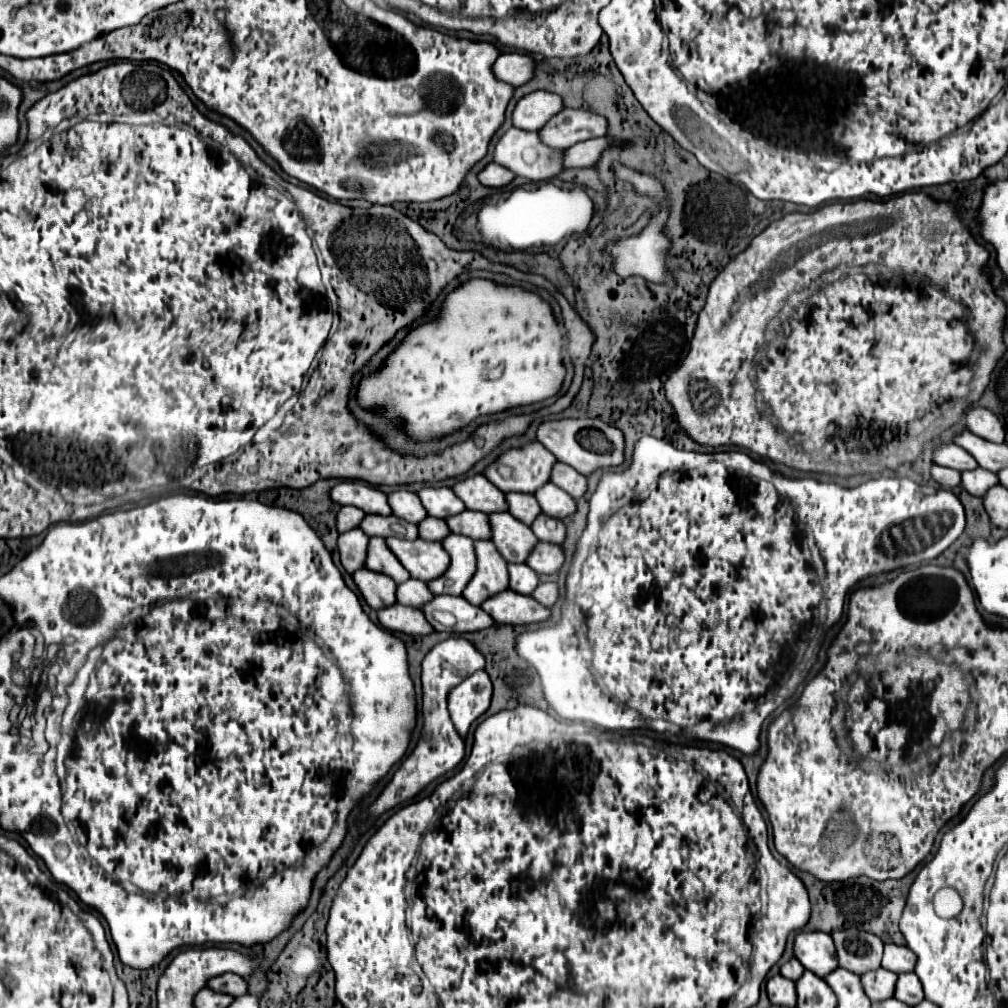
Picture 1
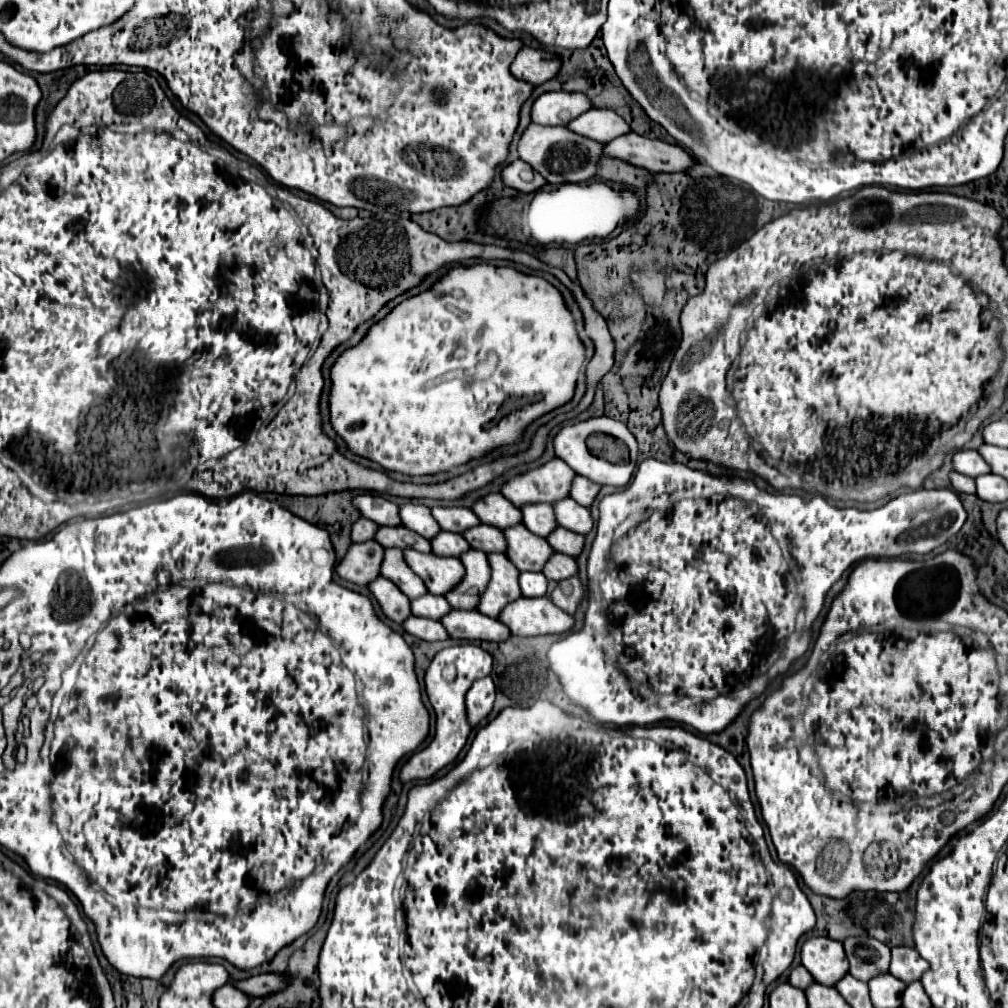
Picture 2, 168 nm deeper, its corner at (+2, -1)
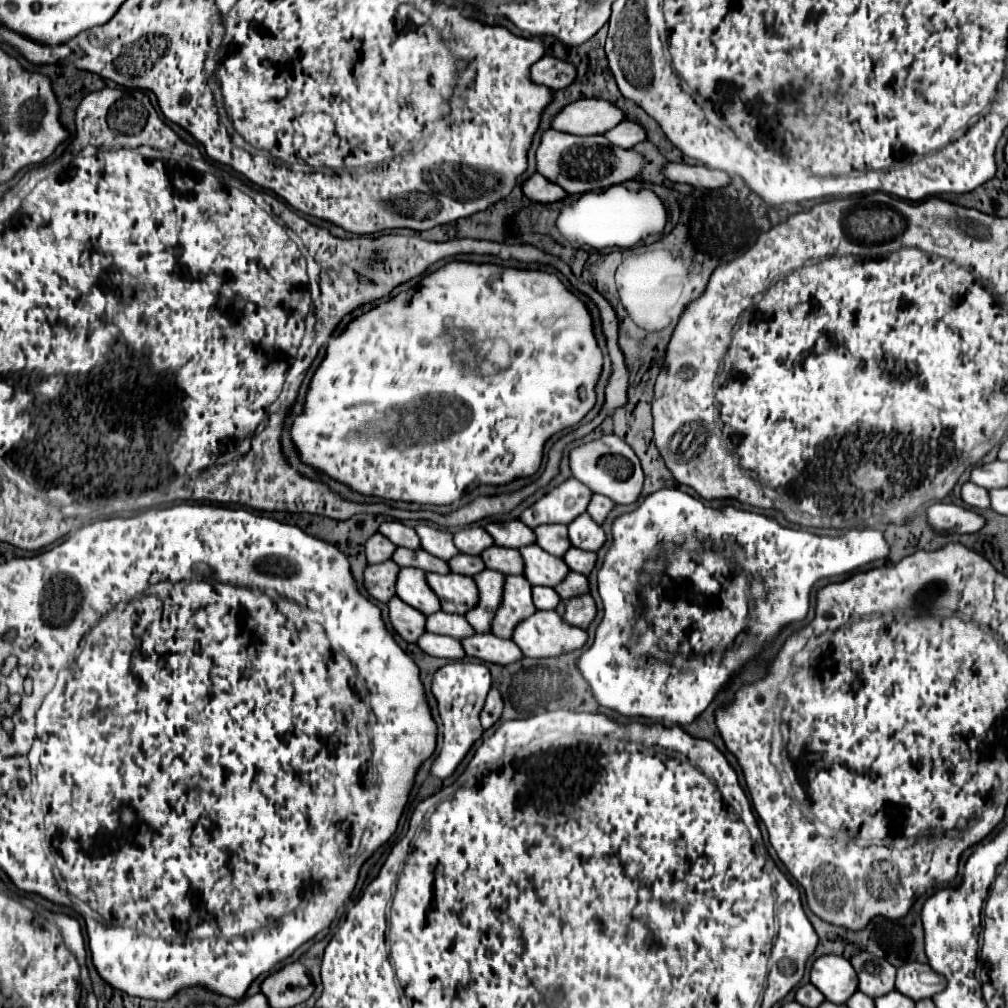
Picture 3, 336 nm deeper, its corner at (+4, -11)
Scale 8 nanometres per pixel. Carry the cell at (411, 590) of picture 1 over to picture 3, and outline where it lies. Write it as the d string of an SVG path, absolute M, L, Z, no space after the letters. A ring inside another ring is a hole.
M435 612L431 616L427 616L427 632L433 634L445 634L445 636L453 636L457 640L469 638L475 634L473 626L467 622L465 616L459 614L447 614L447 612Z

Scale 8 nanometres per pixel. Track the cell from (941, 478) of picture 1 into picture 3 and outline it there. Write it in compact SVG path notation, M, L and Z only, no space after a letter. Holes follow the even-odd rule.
M967 482L967 484L963 486L961 496L963 496L965 504L969 504L969 506L973 506L973 508L985 510L985 508L989 508L989 504L991 504L991 502L989 502L989 492L987 492L985 488L977 486L977 484L971 484L971 482Z

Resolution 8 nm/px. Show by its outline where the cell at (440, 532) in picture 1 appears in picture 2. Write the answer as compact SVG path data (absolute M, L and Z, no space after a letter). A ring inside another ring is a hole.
M441 530L431 538L431 550L439 556L459 556L463 550L469 550L469 544L461 534Z

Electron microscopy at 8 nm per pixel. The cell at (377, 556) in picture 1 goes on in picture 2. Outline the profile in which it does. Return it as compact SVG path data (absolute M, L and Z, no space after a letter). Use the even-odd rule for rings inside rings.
M385 548L381 576L391 580L407 598L417 598L427 592L423 582L419 582L419 576L403 562L403 552L399 548Z

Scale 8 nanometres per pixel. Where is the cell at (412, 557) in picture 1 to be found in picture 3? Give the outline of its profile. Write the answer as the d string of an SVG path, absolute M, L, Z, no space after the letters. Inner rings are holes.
M427 574L429 586L441 600L445 612L453 614L467 614L471 608L477 606L479 590L473 578L461 574Z

